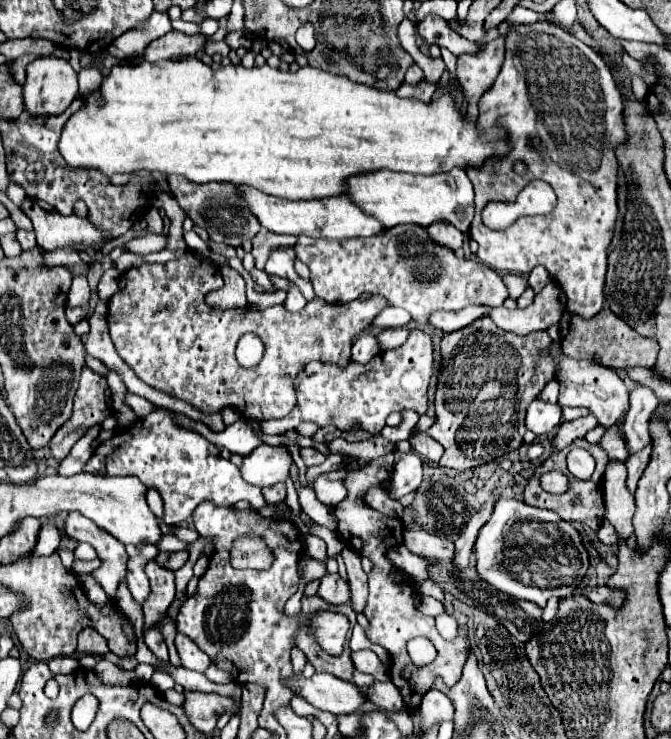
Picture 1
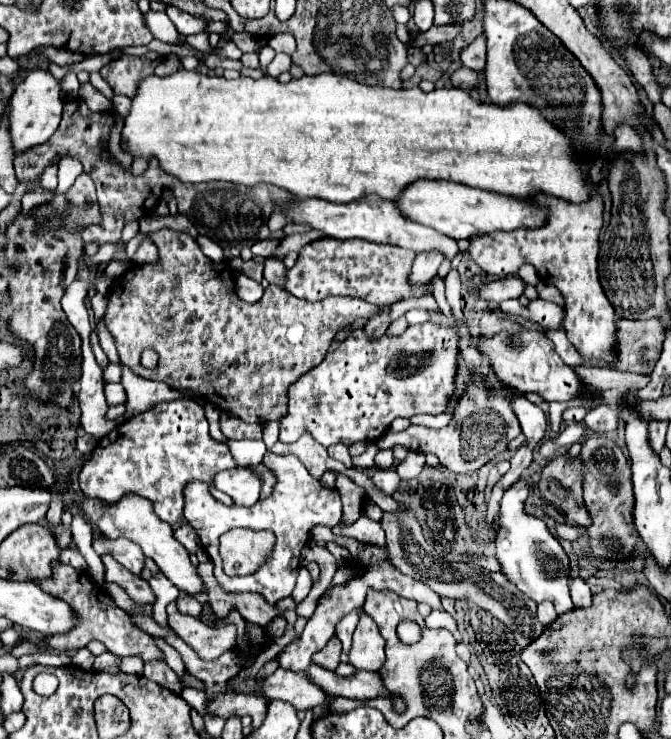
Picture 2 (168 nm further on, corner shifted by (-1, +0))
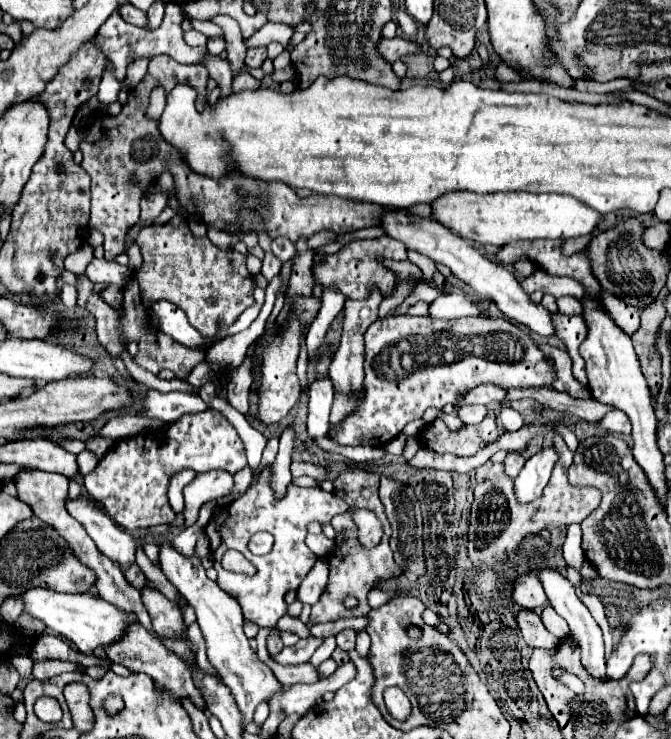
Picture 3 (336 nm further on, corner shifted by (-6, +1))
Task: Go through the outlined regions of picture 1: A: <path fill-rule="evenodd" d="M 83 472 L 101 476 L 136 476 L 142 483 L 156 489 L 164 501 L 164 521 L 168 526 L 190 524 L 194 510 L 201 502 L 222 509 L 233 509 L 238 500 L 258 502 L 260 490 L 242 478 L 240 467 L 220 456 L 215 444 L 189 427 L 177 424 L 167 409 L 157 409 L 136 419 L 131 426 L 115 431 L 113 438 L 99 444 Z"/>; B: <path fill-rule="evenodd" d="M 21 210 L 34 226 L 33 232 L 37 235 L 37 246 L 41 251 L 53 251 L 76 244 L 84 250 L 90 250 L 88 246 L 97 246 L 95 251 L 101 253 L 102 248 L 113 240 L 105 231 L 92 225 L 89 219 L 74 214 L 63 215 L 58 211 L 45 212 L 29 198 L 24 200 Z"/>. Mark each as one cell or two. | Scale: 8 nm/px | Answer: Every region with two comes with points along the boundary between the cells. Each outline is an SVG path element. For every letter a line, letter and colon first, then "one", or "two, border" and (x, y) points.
A: one
B: one

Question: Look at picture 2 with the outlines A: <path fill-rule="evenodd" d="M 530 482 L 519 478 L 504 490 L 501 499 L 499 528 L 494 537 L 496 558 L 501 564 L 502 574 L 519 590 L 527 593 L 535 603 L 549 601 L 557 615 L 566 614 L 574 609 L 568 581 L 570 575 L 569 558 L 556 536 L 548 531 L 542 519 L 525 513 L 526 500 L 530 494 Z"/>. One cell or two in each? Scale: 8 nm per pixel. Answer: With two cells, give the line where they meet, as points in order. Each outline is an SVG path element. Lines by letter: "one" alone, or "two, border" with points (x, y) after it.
A: one

